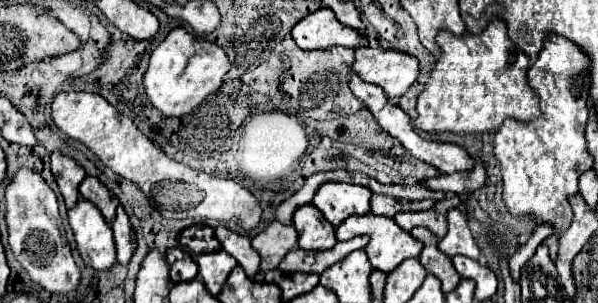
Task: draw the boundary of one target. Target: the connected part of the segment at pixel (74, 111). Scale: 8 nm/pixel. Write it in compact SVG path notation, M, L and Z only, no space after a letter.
M84 91L60 93L52 103L52 119L64 135L78 139L92 149L106 167L136 183L166 219L204 217L220 223L234 221L246 231L260 223L260 203L248 189L232 179L218 179L170 159L134 125L132 119L120 115L102 95Z

